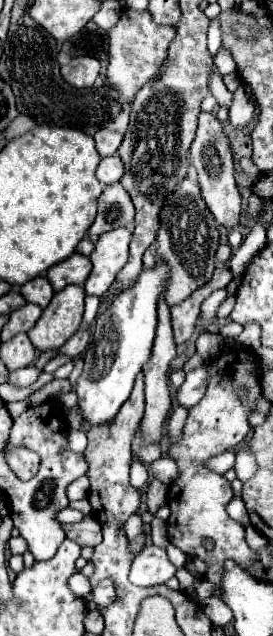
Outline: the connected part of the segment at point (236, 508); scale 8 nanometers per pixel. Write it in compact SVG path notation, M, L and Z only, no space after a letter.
M233 496L226 507L228 515L242 524L244 527L250 525L250 518L245 504L241 497Z

